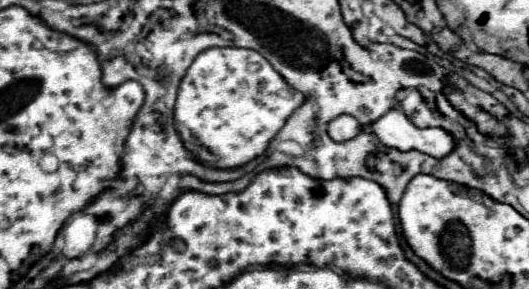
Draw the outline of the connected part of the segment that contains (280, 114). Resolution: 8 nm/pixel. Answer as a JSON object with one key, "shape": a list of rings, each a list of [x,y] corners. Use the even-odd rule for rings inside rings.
{"shape":[[[210,48],[202,52],[192,66],[188,68],[190,74],[186,74],[178,88],[173,109],[174,126],[184,138],[184,148],[204,166],[216,166],[222,170],[240,168],[254,158],[262,156],[270,144],[270,140],[280,132],[288,116],[302,104],[302,94],[286,84],[286,80],[270,66],[266,58],[256,54],[254,50],[244,48]],[[216,112],[216,120],[206,122],[208,114]]]}

